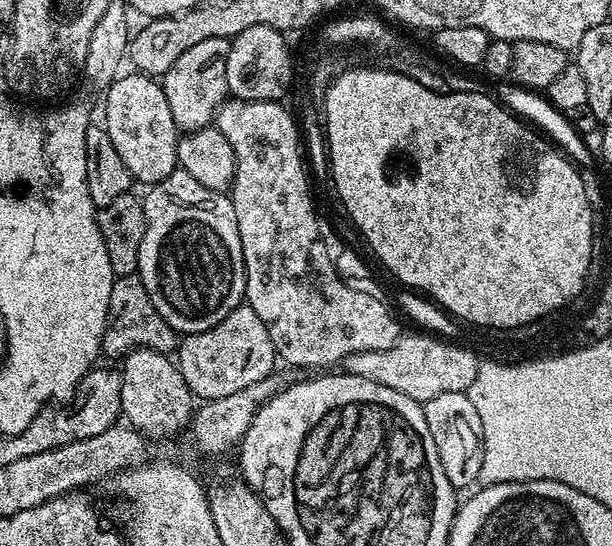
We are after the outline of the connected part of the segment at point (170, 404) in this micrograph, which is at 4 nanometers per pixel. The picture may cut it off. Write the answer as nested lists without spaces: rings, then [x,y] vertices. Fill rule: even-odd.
[[[145,348],[131,350],[121,359],[120,373],[120,414],[133,429],[153,439],[162,438],[165,434],[178,434],[185,426],[187,429],[191,425],[196,399],[173,357]]]

